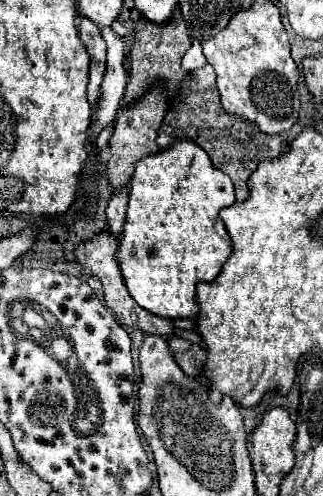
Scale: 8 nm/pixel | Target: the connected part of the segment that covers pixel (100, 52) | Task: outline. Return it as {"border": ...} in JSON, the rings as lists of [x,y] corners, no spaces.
{"border":[[[86,17],[78,21],[80,29],[78,35],[90,55],[90,81],[88,81],[88,101],[96,105],[96,99],[100,99],[100,83],[106,71],[106,43],[100,35],[100,29]]]}

